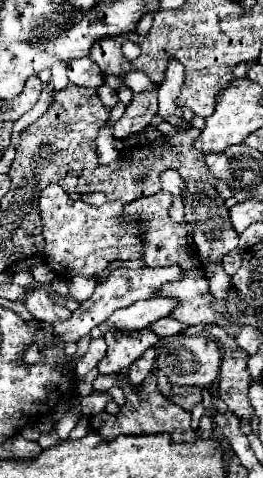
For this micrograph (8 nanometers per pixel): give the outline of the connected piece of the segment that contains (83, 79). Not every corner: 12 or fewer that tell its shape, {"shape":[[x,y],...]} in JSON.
{"shape":[[87,57],[67,65],[73,85],[97,89],[103,83],[101,69]]}

